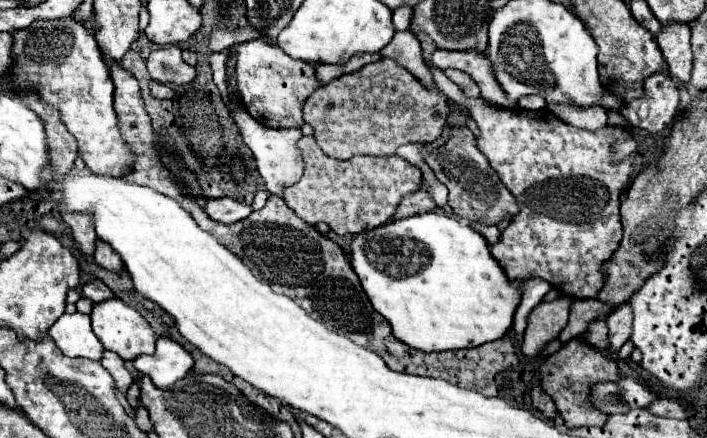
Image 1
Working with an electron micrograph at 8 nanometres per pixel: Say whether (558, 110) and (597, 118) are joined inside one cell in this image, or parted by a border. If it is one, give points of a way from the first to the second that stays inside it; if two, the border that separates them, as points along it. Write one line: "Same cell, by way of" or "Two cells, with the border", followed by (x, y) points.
Same cell, by way of (577, 118)

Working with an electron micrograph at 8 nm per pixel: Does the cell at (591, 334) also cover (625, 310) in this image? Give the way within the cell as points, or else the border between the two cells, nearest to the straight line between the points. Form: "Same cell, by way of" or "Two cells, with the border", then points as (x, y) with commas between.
Two cells, with the border (604, 319), (607, 323), (607, 328), (609, 331), (610, 344), (608, 353)

